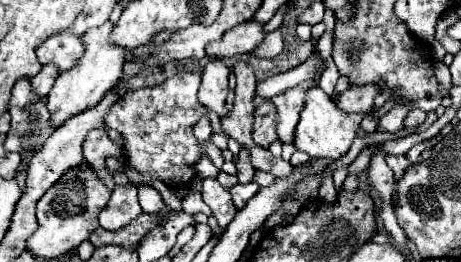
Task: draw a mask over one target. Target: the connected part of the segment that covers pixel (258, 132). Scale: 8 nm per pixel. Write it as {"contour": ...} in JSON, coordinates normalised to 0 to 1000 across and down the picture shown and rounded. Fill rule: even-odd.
{"contour":[[[575,385],[553,416],[553,469],[549,469],[549,538],[553,553],[579,569],[597,531],[597,401]]]}

